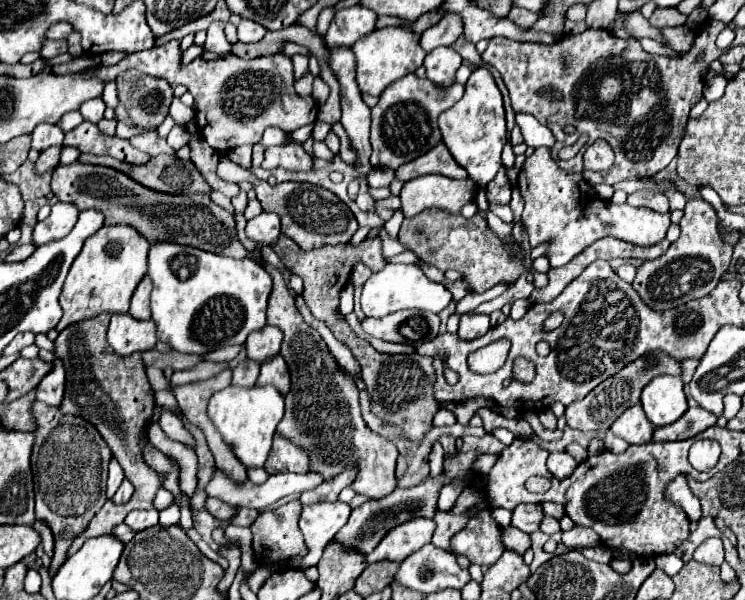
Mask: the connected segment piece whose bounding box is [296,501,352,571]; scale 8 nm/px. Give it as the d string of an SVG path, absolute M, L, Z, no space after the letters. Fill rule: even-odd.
M322 501L322 503L306 505L302 509L298 527L300 527L310 551L308 551L308 555L304 555L300 559L300 563L296 563L296 569L304 571L312 565L318 565L324 547L346 525L351 511L350 505L346 505L342 501L336 501L336 503Z

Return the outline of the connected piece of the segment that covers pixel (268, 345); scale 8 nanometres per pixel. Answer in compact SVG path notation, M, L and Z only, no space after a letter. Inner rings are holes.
M266 325L264 329L248 335L244 347L246 347L248 359L264 363L266 359L280 353L280 343L282 343L282 331L278 327Z

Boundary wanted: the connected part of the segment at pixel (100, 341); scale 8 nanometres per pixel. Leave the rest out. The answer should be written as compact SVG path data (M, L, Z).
M100 313L92 319L74 323L72 327L66 327L54 341L54 345L56 345L54 353L56 353L56 357L60 357L64 361L64 367L66 367L66 393L64 393L64 401L62 401L60 409L64 409L68 415L80 415L80 417L88 419L100 431L100 435L112 449L114 457L122 465L126 479L132 481L136 491L134 491L132 499L124 505L106 501L104 507L92 517L88 527L72 541L72 545L68 547L68 557L74 555L86 539L108 533L116 525L120 525L126 519L128 511L154 507L152 499L154 499L156 491L162 487L160 475L144 463L142 451L138 445L142 431L146 429L146 423L152 417L152 411L156 407L154 393L146 379L146 373L144 373L146 367L142 363L140 353L122 357L122 355L116 355L114 349L110 347L108 339L106 339L110 317L112 317L110 313Z

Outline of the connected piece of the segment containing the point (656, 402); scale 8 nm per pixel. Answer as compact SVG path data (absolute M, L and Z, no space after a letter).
M654 377L642 391L642 407L646 417L656 425L670 425L678 421L686 409L686 395L684 395L684 385L680 377Z

